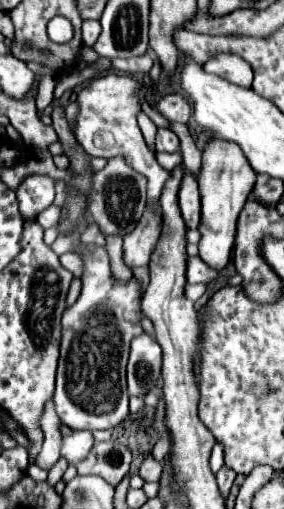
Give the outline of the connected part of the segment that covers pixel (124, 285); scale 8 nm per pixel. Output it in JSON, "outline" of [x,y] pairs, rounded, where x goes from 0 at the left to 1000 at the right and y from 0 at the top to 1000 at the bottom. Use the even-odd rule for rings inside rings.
{"outline":[[[285,479],[285,491],[264,491],[292,511],[285,550],[306,554],[299,566],[327,566],[320,578],[299,578],[271,589],[257,605],[236,605],[215,625],[215,699],[201,723],[201,762],[194,762],[194,798],[215,829],[250,845],[391,845],[419,837],[454,817],[454,774],[447,774],[447,699],[454,676],[475,660],[504,656],[496,644],[496,554],[468,542],[447,554],[419,554],[391,538],[391,519],[377,491],[335,479]],[[250,613],[285,613],[278,621],[243,621]]]}

